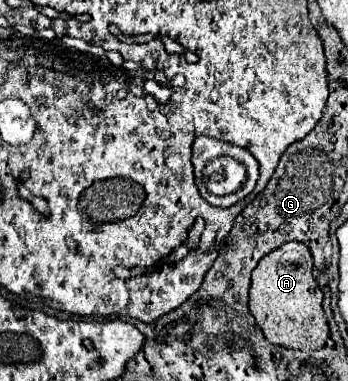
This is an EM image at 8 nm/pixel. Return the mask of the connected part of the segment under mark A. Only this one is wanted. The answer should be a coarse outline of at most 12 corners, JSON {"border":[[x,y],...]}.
{"border":[[290,241],[252,271],[248,305],[272,345],[322,349],[312,255]]}

